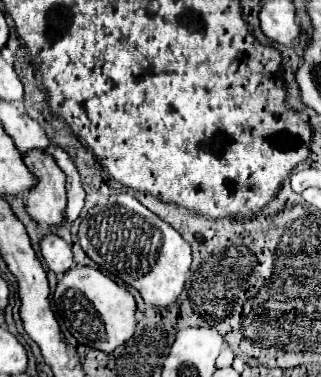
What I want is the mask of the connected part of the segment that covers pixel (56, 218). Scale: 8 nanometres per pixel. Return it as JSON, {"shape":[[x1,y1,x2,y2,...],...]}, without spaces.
{"shape":[[30,152,28,156,24,156,24,162,36,176,36,184,24,196,24,208,28,216,44,228,64,226,66,224,64,172,60,172,50,152]]}

